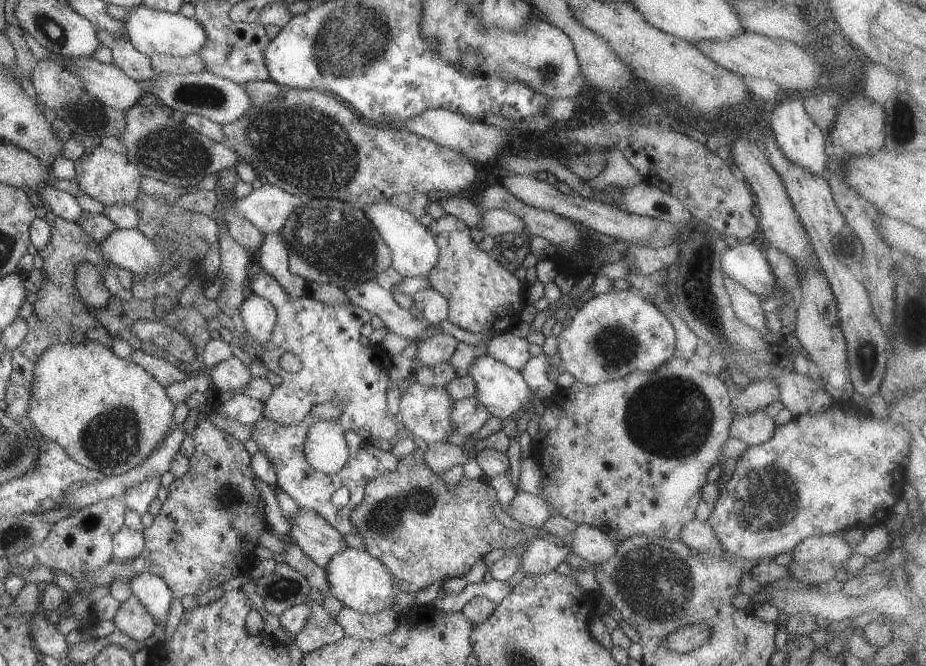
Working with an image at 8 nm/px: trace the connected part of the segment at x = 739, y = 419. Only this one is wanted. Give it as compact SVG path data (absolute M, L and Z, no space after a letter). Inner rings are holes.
M759 409L749 414L732 415L728 436L737 438L748 446L755 446L765 442L775 427L765 410Z

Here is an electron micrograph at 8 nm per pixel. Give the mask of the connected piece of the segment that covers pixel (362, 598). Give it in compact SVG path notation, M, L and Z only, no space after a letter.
M345 548L337 552L324 569L327 576L328 595L337 599L342 606L359 613L377 614L381 610L391 609L397 592L393 585L393 576L383 564L372 558L364 549Z

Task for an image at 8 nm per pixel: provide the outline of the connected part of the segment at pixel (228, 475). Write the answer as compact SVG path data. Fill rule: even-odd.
M207 416L198 421L191 436L195 444L188 454L188 470L185 475L165 486L159 514L154 516L149 528L142 530L145 540L142 552L129 564L112 560L101 568L85 570L85 580L91 586L105 587L113 582L128 583L135 574L151 571L151 574L159 576L167 584L172 598L180 599L184 595L197 597L210 588L220 587L225 580L235 576L235 568L231 568L231 564L245 562L245 558L254 552L258 546L258 537L268 530L268 526L265 514L262 513L263 498L253 484L256 476L251 470L250 456L243 442L217 429Z

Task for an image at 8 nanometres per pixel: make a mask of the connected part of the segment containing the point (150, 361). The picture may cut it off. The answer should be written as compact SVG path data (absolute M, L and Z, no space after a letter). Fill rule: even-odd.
M135 350L127 360L131 364L141 366L141 369L145 370L145 373L149 374L163 389L187 379L184 372L175 368L175 366L171 366L166 359L153 358L153 356L148 356L139 350Z

